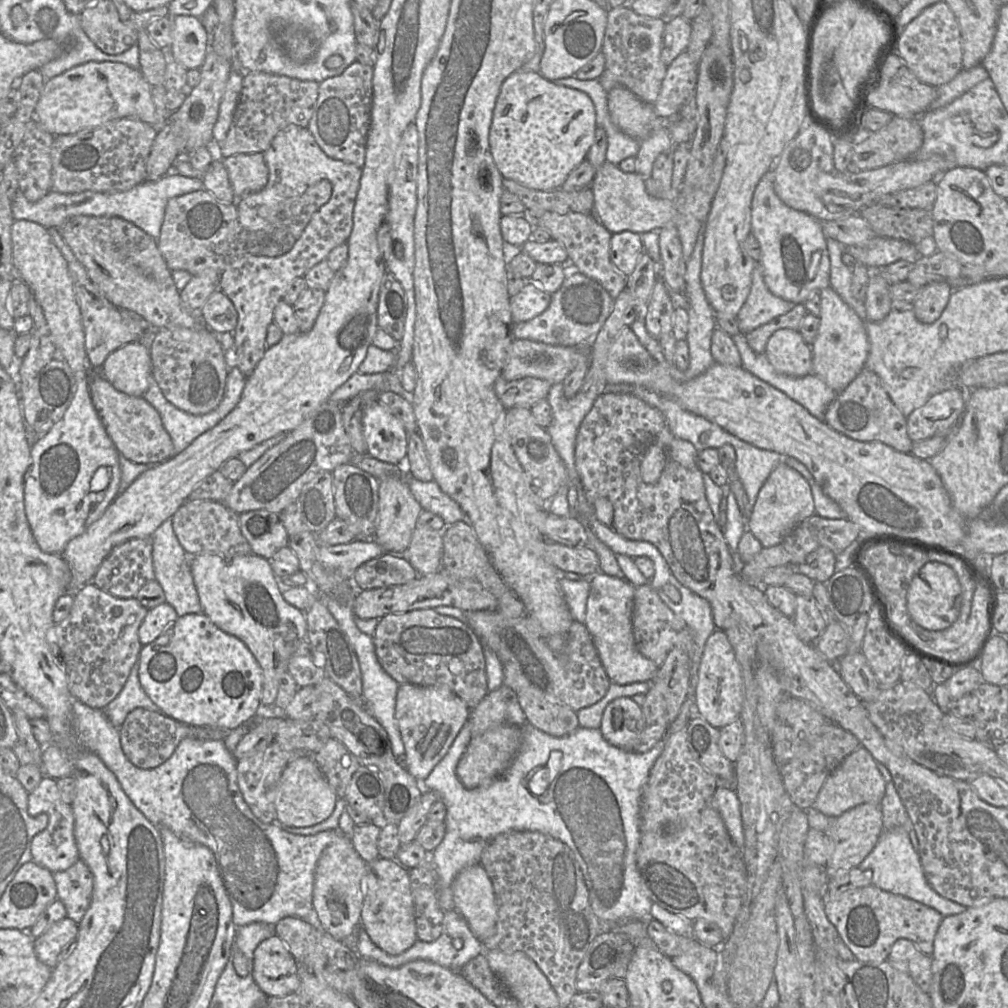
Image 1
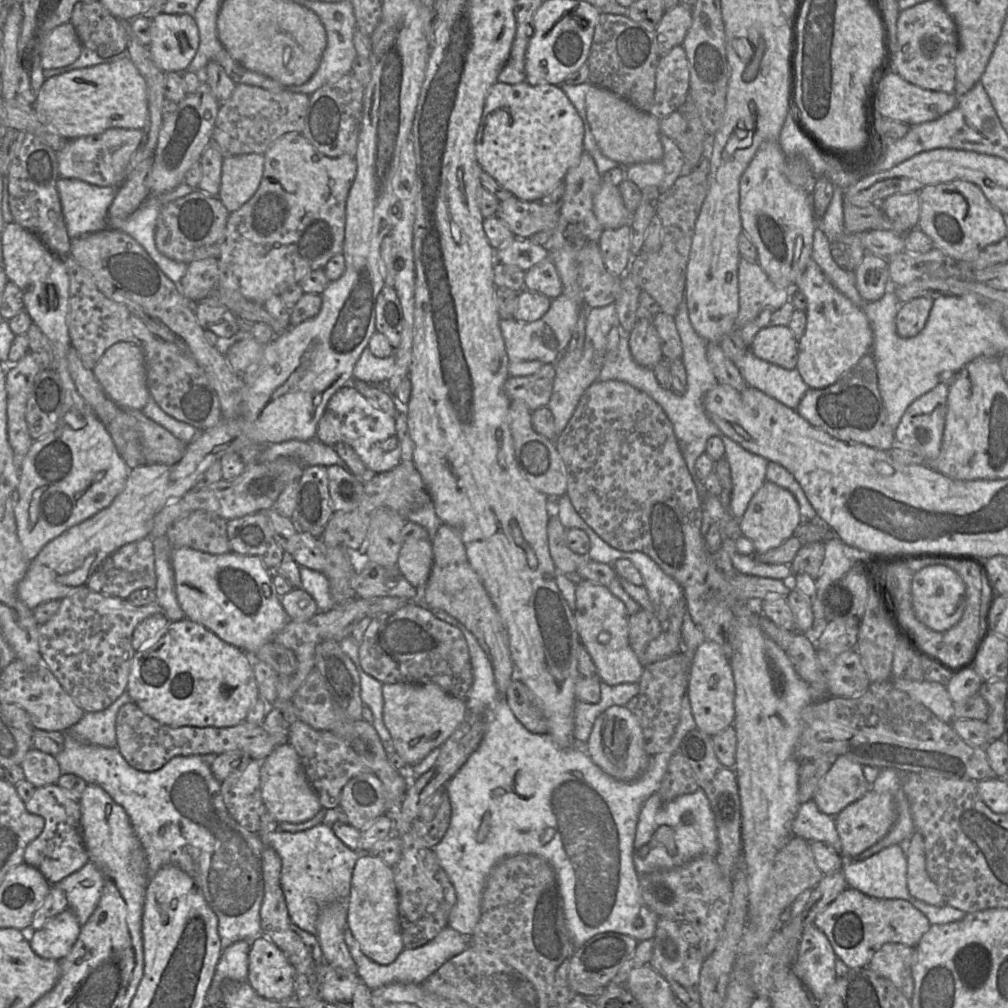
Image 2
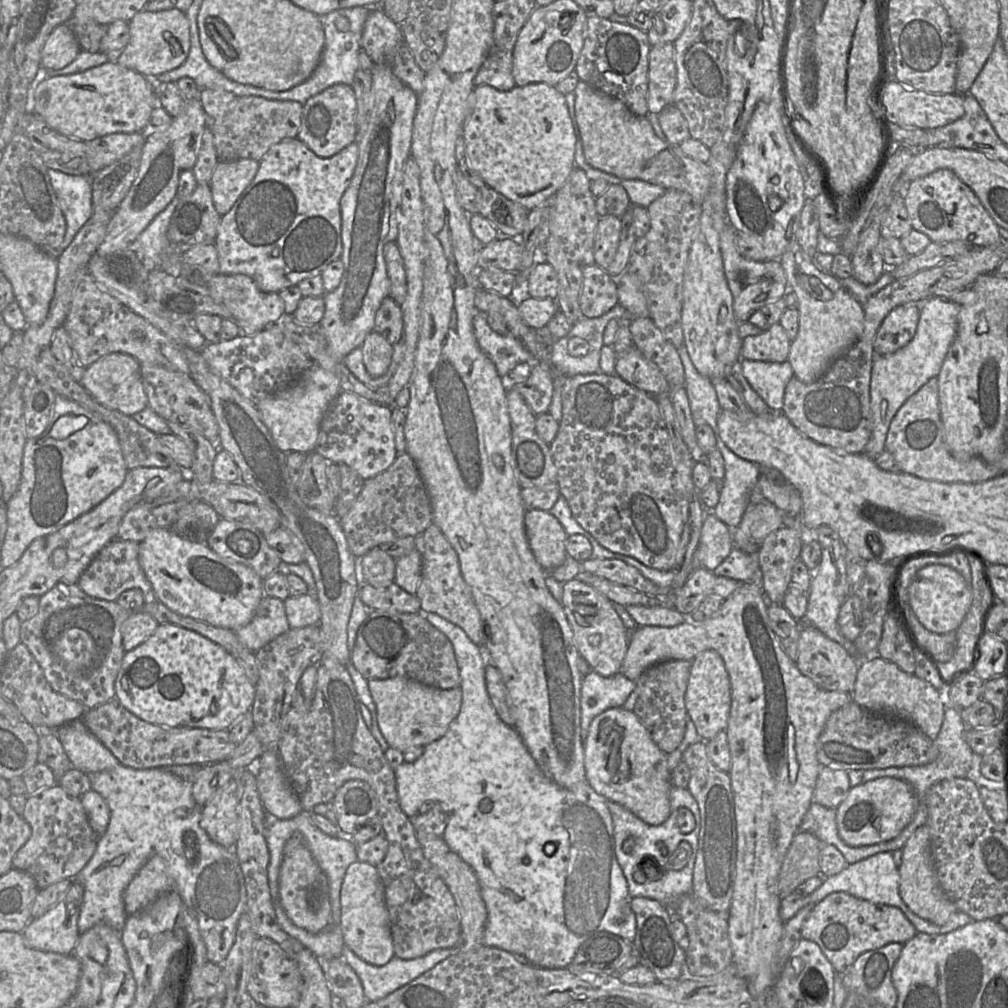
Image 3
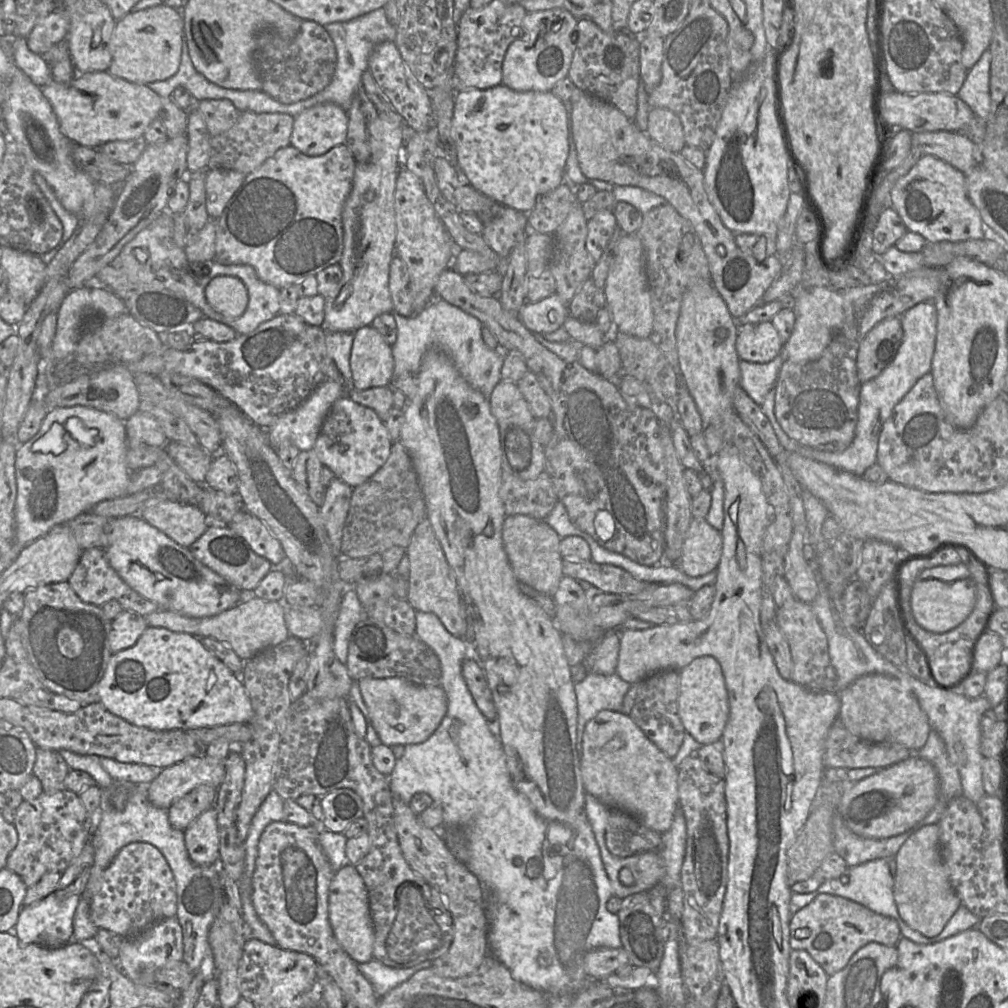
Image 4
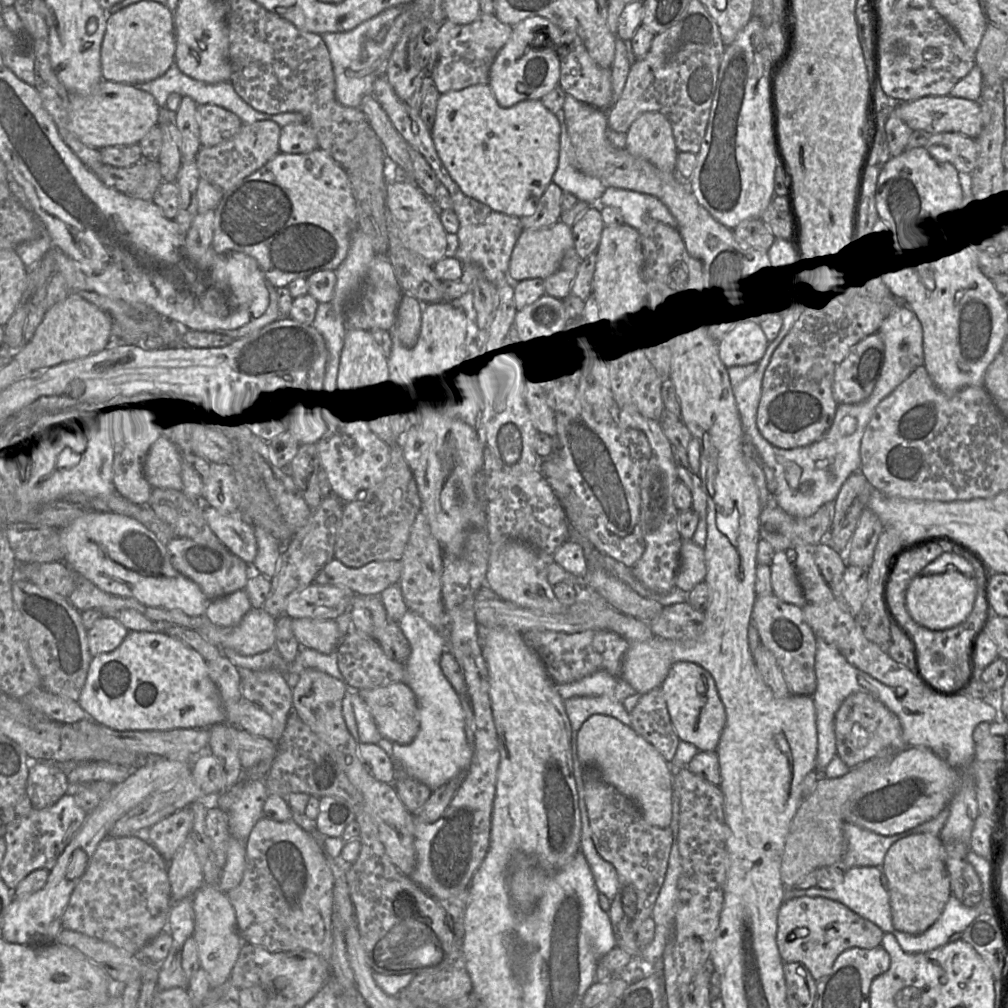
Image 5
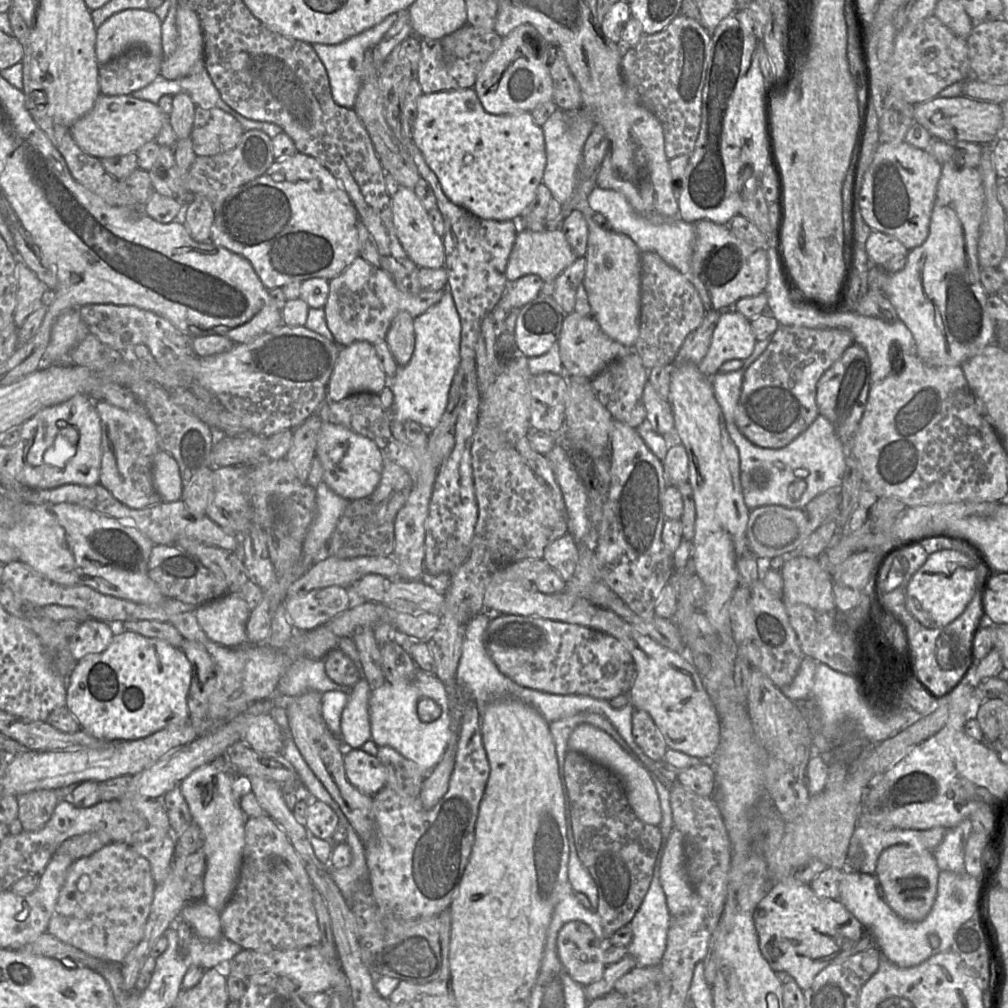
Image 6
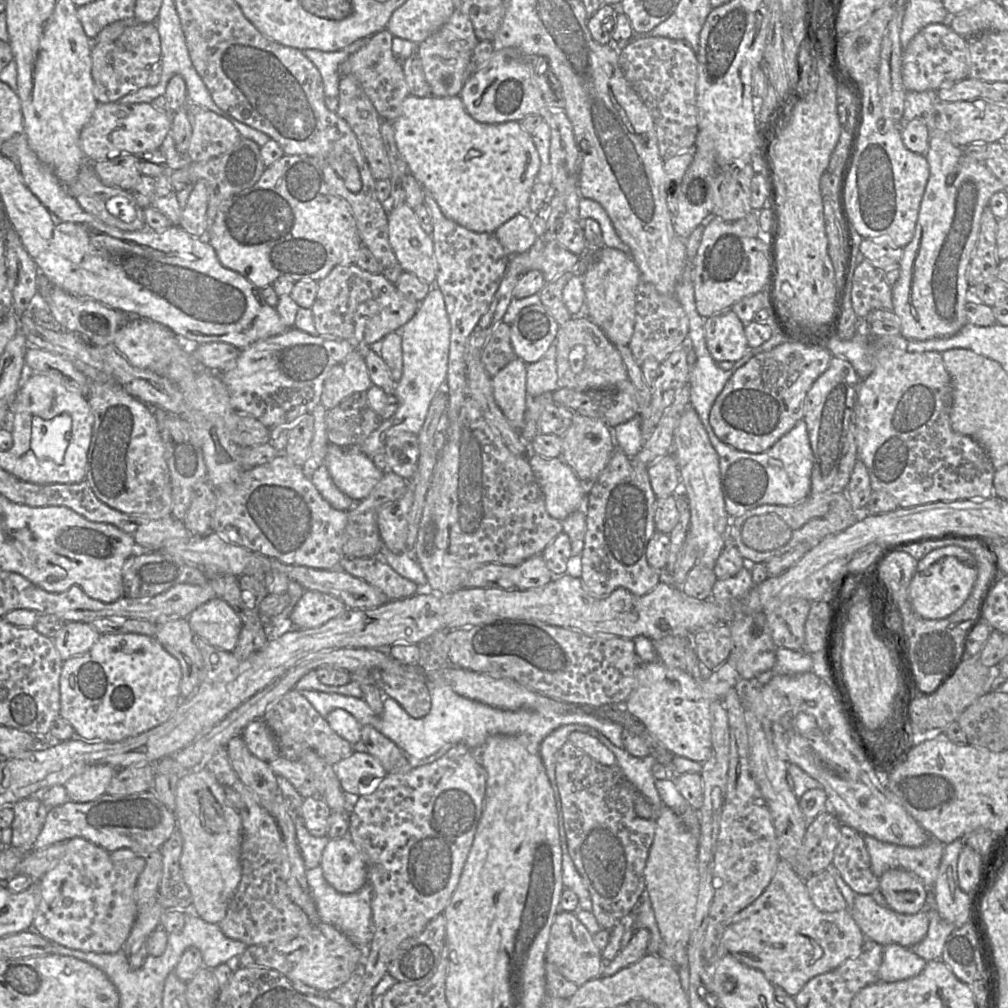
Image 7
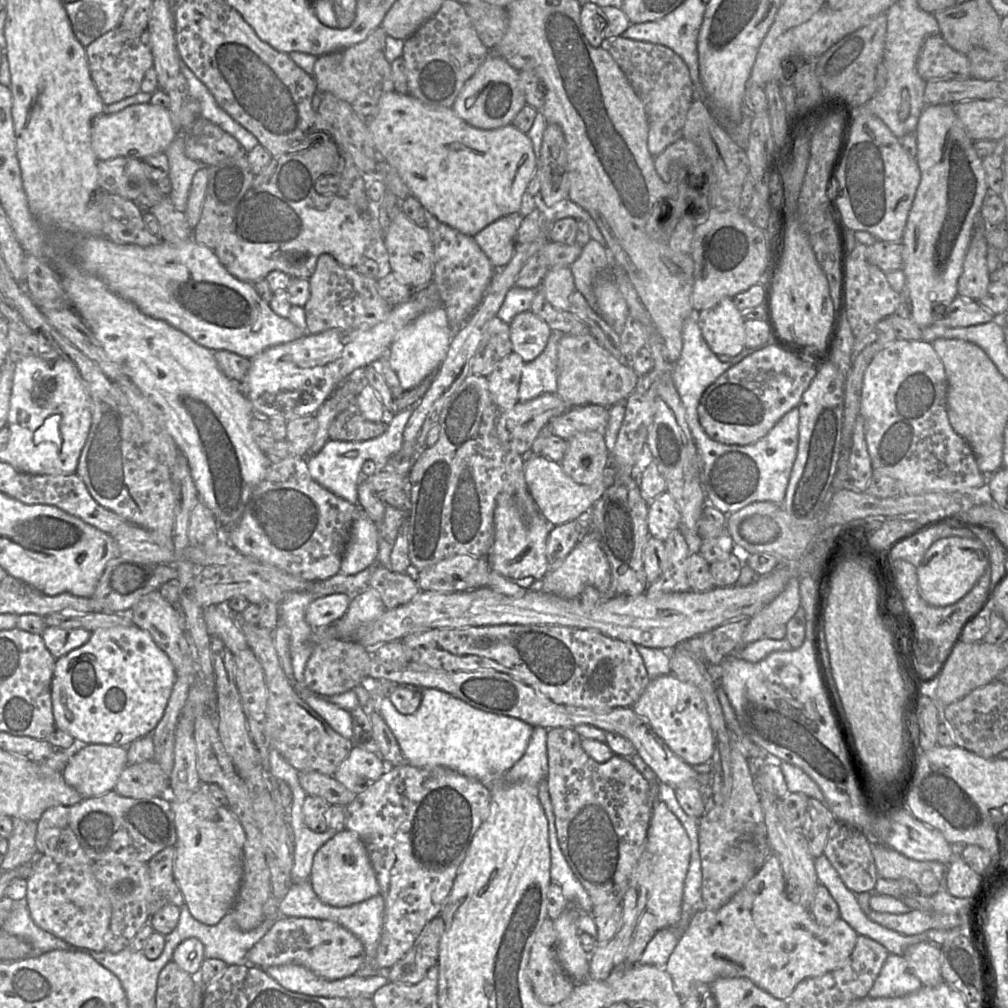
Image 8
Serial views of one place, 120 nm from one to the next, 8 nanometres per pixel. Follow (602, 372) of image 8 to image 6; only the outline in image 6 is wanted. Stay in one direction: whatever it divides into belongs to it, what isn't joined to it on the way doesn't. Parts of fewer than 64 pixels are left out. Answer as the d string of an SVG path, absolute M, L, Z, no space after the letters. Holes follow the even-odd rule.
M574 311L565 316L557 344L561 362L570 377L595 377L630 351L606 335L593 317L585 317Z

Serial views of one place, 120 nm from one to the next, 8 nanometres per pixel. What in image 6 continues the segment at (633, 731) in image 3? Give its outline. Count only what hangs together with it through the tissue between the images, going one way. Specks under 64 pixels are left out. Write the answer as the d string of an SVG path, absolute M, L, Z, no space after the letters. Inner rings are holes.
M580 724L570 735L568 740L569 751L580 753L592 761L609 769L619 776L624 784L626 796L631 809L642 822L659 826L662 819L660 800L653 779L647 769L634 757L632 752L625 751L608 733L590 724Z

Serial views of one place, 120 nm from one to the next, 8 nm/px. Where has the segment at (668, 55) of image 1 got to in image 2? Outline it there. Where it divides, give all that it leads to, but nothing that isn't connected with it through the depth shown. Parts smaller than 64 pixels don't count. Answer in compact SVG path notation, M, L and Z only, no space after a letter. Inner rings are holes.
M681 2L664 12L656 26L656 51L659 57L682 45L692 25L692 9Z

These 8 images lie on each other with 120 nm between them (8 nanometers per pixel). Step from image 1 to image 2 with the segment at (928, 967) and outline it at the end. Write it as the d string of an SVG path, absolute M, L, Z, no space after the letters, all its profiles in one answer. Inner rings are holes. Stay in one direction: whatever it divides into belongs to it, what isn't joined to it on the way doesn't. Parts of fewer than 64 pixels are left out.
M887 943L873 955L867 967L890 980L905 997L911 999L914 990L912 966L915 961L915 947Z

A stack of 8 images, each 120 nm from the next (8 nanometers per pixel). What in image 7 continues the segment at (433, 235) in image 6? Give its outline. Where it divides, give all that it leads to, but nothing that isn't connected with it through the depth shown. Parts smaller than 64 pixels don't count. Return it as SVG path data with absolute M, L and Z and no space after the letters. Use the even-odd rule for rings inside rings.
M405 202L387 214L388 236L403 271L435 285L437 261L430 235L420 226L413 208Z

